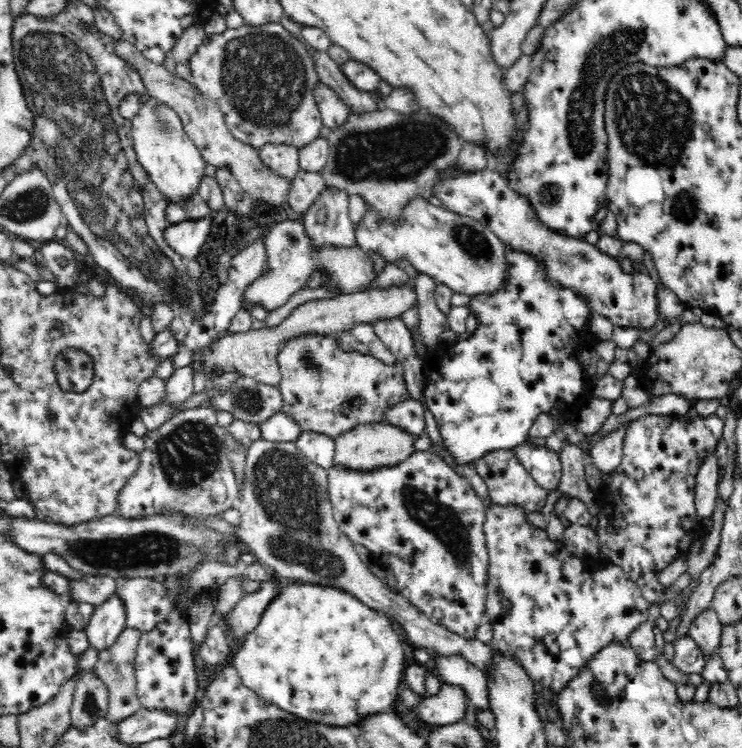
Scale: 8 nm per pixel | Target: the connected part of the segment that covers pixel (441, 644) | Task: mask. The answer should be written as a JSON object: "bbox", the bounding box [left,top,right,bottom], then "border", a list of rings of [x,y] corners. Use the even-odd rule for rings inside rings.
{"bbox":[234,438,496,676],"border":[[[261,438],[247,448],[245,458],[245,477],[239,490],[237,510],[242,522],[236,527],[234,537],[250,546],[250,553],[257,559],[256,562],[270,566],[274,570],[275,578],[292,578],[297,583],[328,586],[342,589],[352,594],[360,602],[370,606],[392,620],[397,620],[406,630],[409,645],[414,648],[428,650],[432,654],[444,656],[460,656],[467,663],[474,665],[488,676],[493,669],[496,652],[479,639],[467,639],[460,634],[450,632],[446,626],[432,622],[417,606],[414,606],[404,595],[397,591],[392,592],[388,586],[376,578],[370,567],[361,562],[352,542],[342,532],[338,522],[334,519],[329,488],[329,471],[313,462],[310,462],[295,445],[295,442],[268,442]]]}

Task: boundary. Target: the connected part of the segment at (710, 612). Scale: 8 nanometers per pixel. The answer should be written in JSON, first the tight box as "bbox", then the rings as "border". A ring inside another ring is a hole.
{"bbox":[689,608,723,661],"border":[[[710,608],[703,610],[689,626],[689,635],[698,643],[700,651],[708,661],[720,650],[720,639],[723,624],[718,618],[717,612]]]}

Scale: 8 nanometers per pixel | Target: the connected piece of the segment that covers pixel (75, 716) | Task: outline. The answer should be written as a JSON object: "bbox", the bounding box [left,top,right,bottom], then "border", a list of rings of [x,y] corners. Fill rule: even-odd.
{"bbox":[71,669,109,730],"border":[[[93,669],[80,672],[71,703],[71,719],[82,730],[95,719],[107,716],[109,692]]]}

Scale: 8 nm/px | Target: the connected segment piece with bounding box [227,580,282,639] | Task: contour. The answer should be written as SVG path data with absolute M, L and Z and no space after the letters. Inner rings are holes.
M279 580L264 581L258 592L247 594L236 604L236 608L227 618L227 624L231 626L235 638L242 639L245 634L258 626L264 611L280 592L282 591Z

